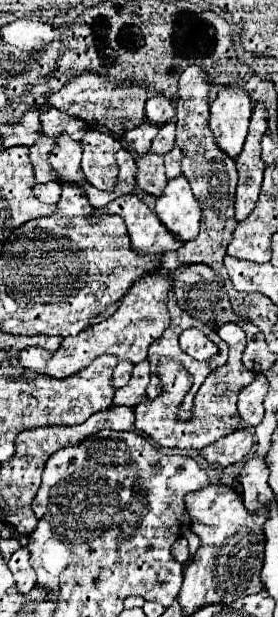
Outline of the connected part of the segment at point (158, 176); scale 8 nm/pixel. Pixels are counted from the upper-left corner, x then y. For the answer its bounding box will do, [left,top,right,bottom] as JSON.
[133,152,167,196]

